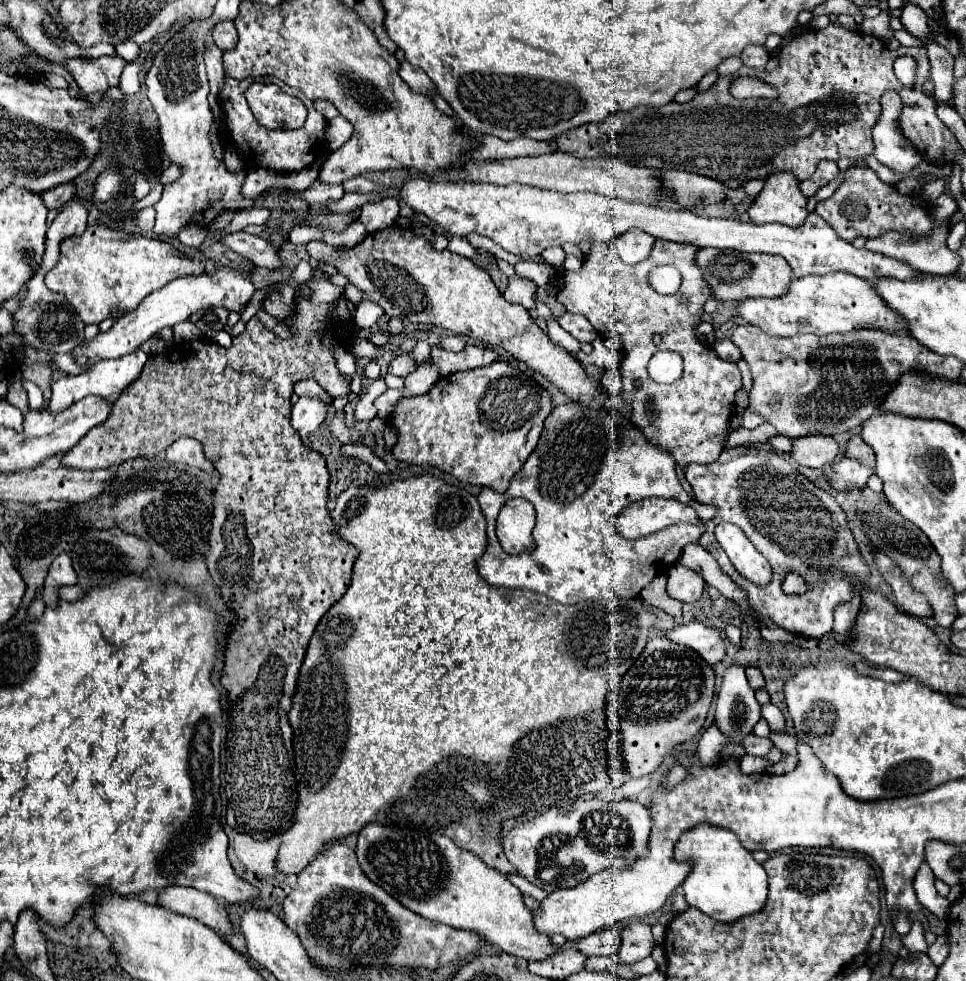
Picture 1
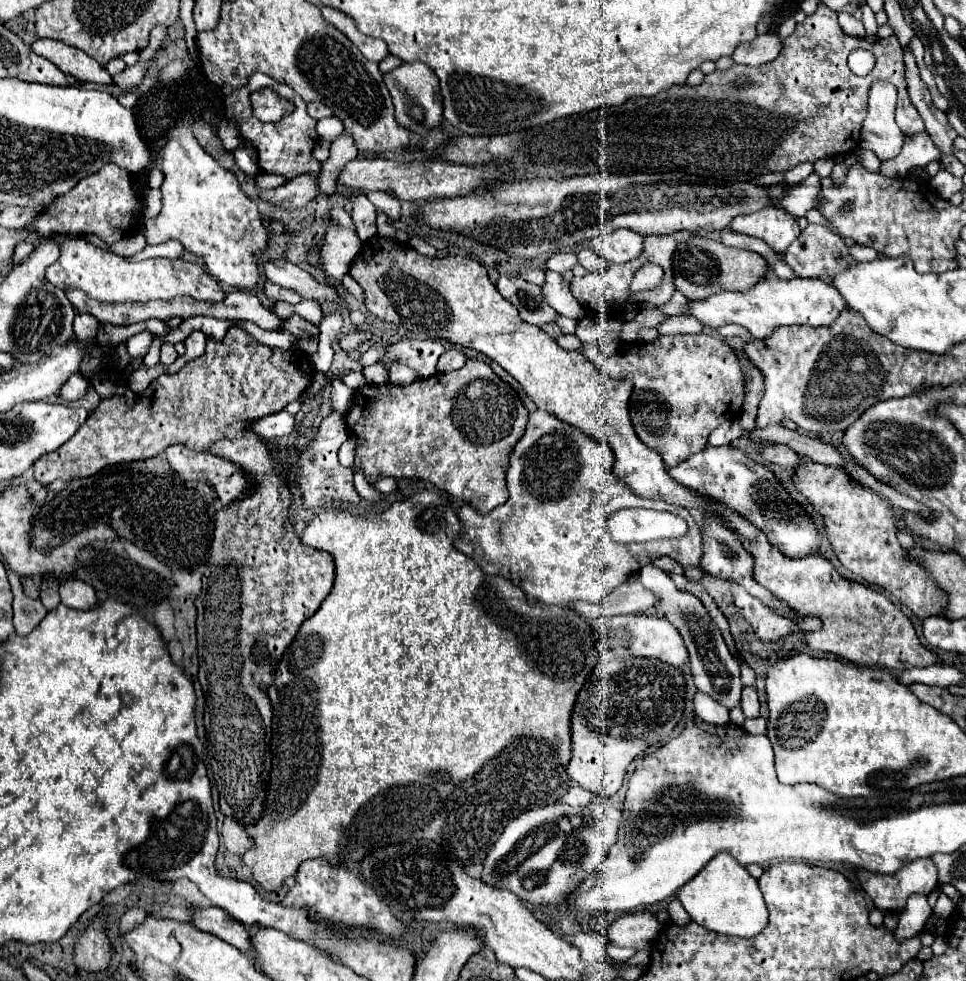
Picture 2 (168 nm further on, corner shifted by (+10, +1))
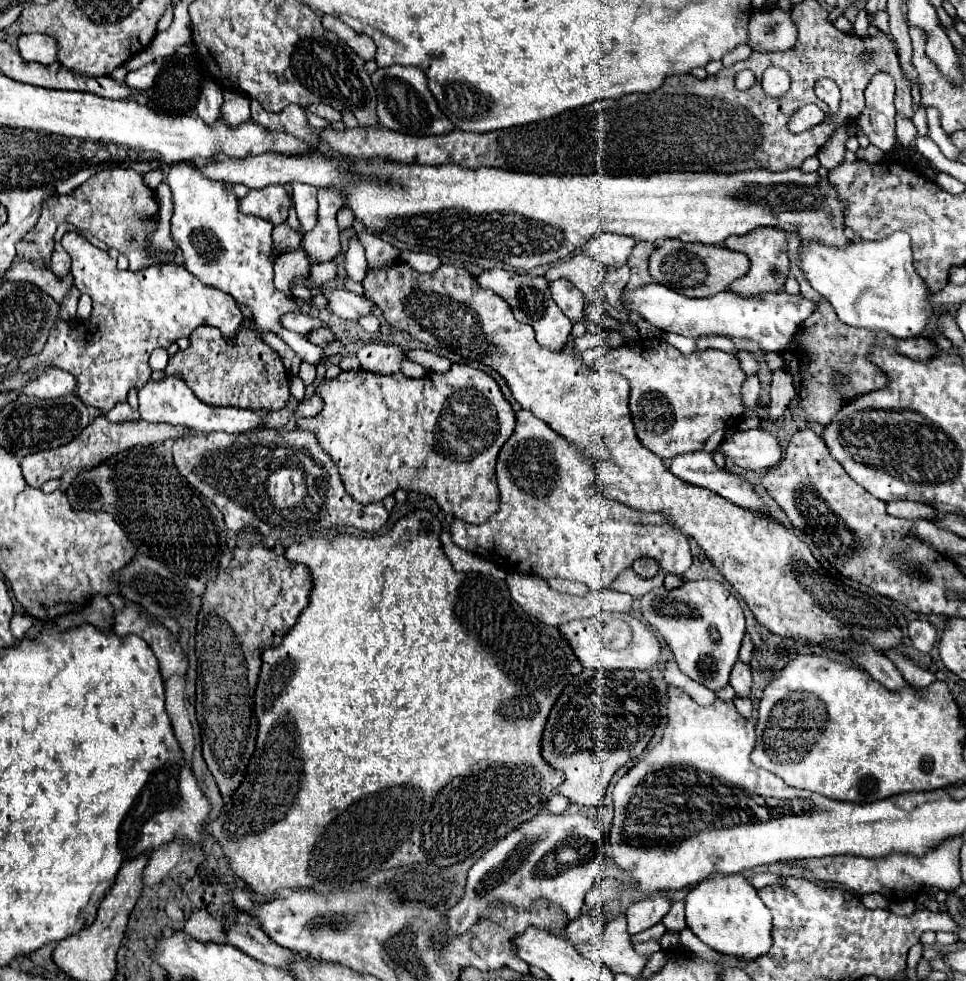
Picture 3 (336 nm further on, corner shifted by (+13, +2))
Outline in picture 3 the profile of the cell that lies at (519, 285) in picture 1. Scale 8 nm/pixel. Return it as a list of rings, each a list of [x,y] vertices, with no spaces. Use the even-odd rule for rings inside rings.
[[[495,268],[495,270],[487,270],[481,276],[477,276],[479,284],[487,290],[493,290],[495,294],[499,294],[513,310],[513,316],[523,322],[533,326],[535,334],[537,334],[537,342],[545,348],[551,350],[561,350],[565,346],[565,340],[571,334],[571,320],[559,310],[559,306],[555,304],[551,292],[549,292],[549,282],[541,276],[531,276],[531,274],[517,274],[513,270],[505,270],[505,268]]]

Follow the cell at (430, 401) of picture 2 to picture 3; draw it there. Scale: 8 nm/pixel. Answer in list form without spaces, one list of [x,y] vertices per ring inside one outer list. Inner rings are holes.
[[[453,364],[451,370],[445,372],[445,374],[429,374],[429,376],[423,376],[423,378],[417,378],[417,380],[407,378],[401,372],[383,376],[383,374],[373,374],[373,372],[367,372],[367,370],[349,370],[349,372],[341,372],[331,382],[321,382],[319,388],[317,388],[317,394],[323,398],[325,408],[313,418],[299,418],[297,426],[303,428],[303,430],[313,430],[317,434],[325,452],[339,466],[347,494],[351,494],[357,502],[361,502],[361,504],[381,502],[385,496],[393,494],[397,488],[403,488],[403,490],[417,490],[417,492],[425,492],[425,494],[433,496],[445,512],[449,512],[455,518],[461,518],[465,522],[471,522],[471,524],[481,524],[493,514],[495,508],[499,510],[499,486],[497,486],[497,476],[495,476],[495,462],[497,462],[497,454],[499,454],[501,446],[507,442],[507,438],[515,430],[515,412],[513,412],[511,404],[503,398],[499,384],[489,374],[485,374],[483,370],[471,368],[467,364]],[[447,398],[449,398],[449,414],[443,414],[443,418],[441,418],[441,410],[443,410]]]

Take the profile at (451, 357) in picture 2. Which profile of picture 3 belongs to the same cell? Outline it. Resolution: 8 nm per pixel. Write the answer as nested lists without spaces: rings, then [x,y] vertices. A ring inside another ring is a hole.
[[[411,350],[409,360],[419,362],[427,372],[447,372],[451,368],[451,362],[447,358],[427,352],[427,350]]]

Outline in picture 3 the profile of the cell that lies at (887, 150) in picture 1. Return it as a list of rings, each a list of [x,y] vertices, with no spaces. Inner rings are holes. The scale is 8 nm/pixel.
[[[875,74],[865,88],[865,110],[857,120],[857,132],[865,134],[873,146],[889,152],[895,146],[895,84],[889,74]]]

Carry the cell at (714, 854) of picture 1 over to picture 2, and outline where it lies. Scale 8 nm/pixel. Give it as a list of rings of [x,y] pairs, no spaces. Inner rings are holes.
[[[718,853],[694,879],[680,887],[678,899],[694,923],[720,935],[754,939],[768,925],[768,909],[758,881],[726,853]]]

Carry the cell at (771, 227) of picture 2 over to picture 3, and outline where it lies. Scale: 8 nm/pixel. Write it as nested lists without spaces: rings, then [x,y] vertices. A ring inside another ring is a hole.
[[[759,228],[753,230],[751,234],[743,234],[743,236],[731,236],[725,240],[725,246],[737,252],[743,252],[749,256],[751,260],[751,268],[749,272],[735,280],[735,284],[731,286],[733,292],[741,294],[741,296],[755,296],[761,292],[777,292],[783,288],[787,274],[789,274],[789,258],[787,258],[787,232],[785,230],[775,230],[775,228]]]

